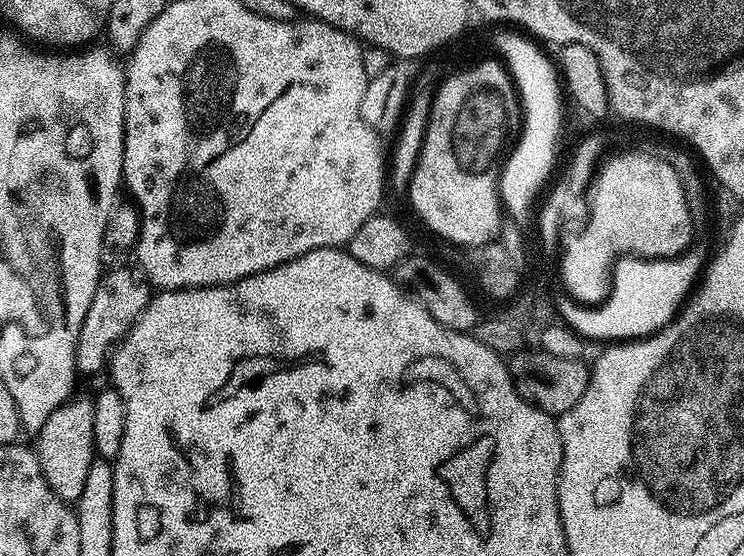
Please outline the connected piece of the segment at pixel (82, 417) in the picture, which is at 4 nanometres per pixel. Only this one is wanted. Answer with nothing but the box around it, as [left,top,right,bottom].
[34,395,96,502]

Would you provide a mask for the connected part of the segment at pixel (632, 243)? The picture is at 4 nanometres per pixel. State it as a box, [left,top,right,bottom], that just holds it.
[565,150,694,298]

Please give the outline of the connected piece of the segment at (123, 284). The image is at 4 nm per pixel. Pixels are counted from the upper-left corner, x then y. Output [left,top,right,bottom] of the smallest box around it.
[76,268,152,373]

